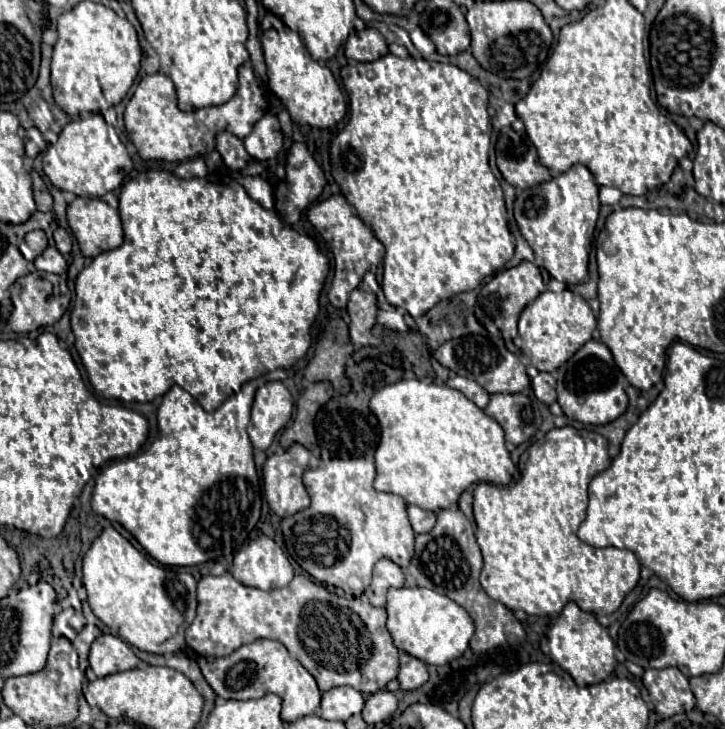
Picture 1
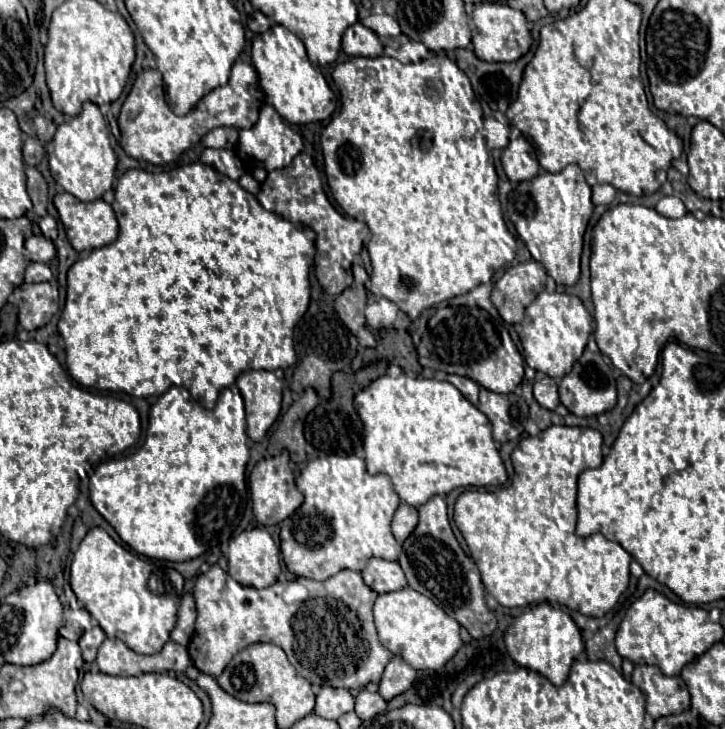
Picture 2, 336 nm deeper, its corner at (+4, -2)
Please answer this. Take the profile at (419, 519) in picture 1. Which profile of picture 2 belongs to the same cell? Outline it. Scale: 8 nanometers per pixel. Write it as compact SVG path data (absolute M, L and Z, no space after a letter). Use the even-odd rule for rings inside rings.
M402 502L392 520L394 538L398 542L404 542L410 536L410 532L416 528L416 524L418 524L418 510L414 506L408 506Z

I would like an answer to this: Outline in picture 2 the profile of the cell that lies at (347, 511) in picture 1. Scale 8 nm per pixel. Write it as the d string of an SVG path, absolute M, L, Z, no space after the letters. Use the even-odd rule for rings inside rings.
M326 456L310 460L300 472L296 486L304 494L304 504L280 524L280 552L290 572L312 580L326 580L346 568L362 572L366 562L374 556L384 560L400 558L402 544L398 544L390 528L400 498L392 490L390 478L386 474L370 476L366 472L366 462L358 456Z

